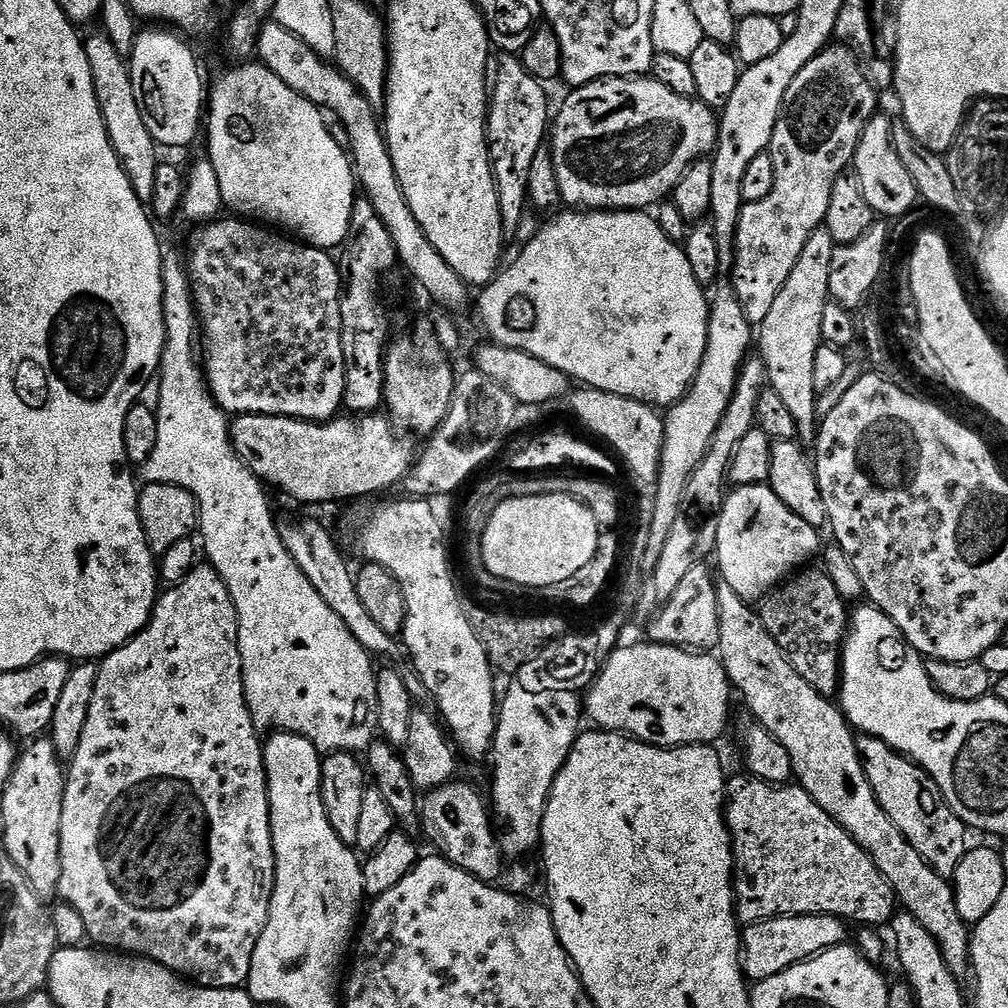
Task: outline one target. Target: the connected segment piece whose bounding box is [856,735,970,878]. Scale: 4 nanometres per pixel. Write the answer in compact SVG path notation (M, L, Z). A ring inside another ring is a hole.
M861 735L856 742L860 752L860 760L864 763L864 773L890 822L898 826L898 830L922 854L925 862L934 871L943 876L952 877L958 870L958 862L968 852L969 841L964 841L966 825L950 810L944 795L938 790L932 776L925 768L915 764L913 760L903 756L873 736Z

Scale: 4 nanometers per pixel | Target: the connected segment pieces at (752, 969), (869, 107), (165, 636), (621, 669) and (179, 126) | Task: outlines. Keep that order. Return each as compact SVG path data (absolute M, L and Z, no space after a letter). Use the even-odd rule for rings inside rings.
M775 916L773 920L760 920L756 924L749 924L742 932L742 963L744 975L749 981L759 982L766 978L774 978L774 974L782 974L790 966L800 964L809 956L816 956L827 948L836 948L849 939L849 925L838 916Z
M839 42L806 62L806 66L798 70L798 78L790 82L790 90L786 90L770 145L770 155L774 162L774 190L770 190L762 202L750 202L741 210L734 245L734 263L730 268L730 286L753 326L760 325L762 318L766 318L774 298L778 298L778 290L782 290L786 278L790 278L790 270L794 270L810 234L822 227L826 210L830 210L834 182L849 171L856 158L862 130L877 115L876 96L878 90L864 71L860 57Z
M207 562L197 563L196 569L182 583L171 585L168 593L161 595L152 608L152 617L148 625L133 640L127 640L121 648L103 657L98 664L98 686L94 686L94 698L90 701L90 714L86 717L86 727L82 729L82 742L78 742L78 754L74 754L66 768L64 781L64 797L62 798L62 830L60 831L60 857L62 858L62 878L58 878L60 887L58 896L63 903L74 906L86 922L88 940L104 950L115 950L120 954L145 956L148 960L166 966L171 972L184 977L185 980L199 984L201 988L239 988L247 985L250 974L250 962L254 958L254 946L258 946L258 938L262 938L262 930L266 930L266 922L270 914L270 898L276 885L276 855L272 845L272 827L270 826L270 806L268 805L268 779L264 773L264 750L261 737L256 731L248 703L244 697L242 682L242 654L238 650L238 614L234 602L230 598L230 590L226 582Z
M643 642L644 644L632 644L629 648L625 646L617 647L604 662L595 680L592 681L586 692L586 716L593 720L597 729L605 732L623 732L629 736L635 736L643 744L657 744L660 748L681 748L687 744L710 744L715 745L716 739L728 728L728 703L734 697L734 689L728 682L728 675L723 664L715 655L705 654L700 650L689 650L687 648L676 648L673 644L654 644Z
M160 26L149 28L152 28L149 32L141 31L137 35L136 45L132 47L130 67L134 98L138 98L138 110L142 110L146 130L150 130L157 145L184 148L199 132L201 135L202 117L206 112L206 90L204 94L200 64L183 35Z

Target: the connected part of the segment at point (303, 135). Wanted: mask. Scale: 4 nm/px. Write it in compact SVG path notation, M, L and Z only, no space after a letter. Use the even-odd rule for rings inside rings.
M247 62L233 67L232 72L222 77L217 82L216 88L208 102L208 117L206 120L206 136L208 132L208 162L214 166L215 173L218 174L218 182L221 187L222 200L227 211L234 211L235 215L258 222L263 222L273 227L294 231L303 238L313 248L320 248L324 251L339 249L348 240L350 230L350 218L353 214L353 206L358 194L358 185L355 179L355 172L352 169L351 157L349 153L336 144L329 125L326 126L323 111L316 104L310 102L305 96L291 90L273 71L259 62Z

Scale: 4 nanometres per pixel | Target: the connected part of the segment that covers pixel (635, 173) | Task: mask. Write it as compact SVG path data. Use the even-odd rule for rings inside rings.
M616 76L612 80L595 80L581 88L573 88L567 93L560 113L555 113L554 123L550 128L550 147L552 149L554 173L557 175L558 190L561 201L572 210L648 210L671 197L676 191L676 184L684 177L684 172L696 160L705 159L715 149L718 131L718 116L711 108L707 108L701 100L682 94L674 94L674 90L662 86L662 82L651 78L625 78Z

